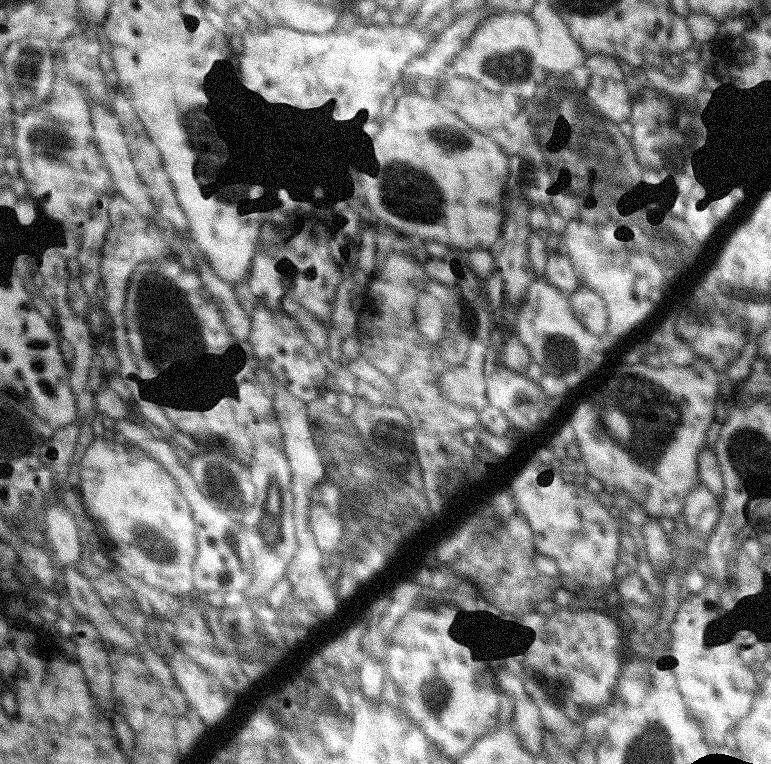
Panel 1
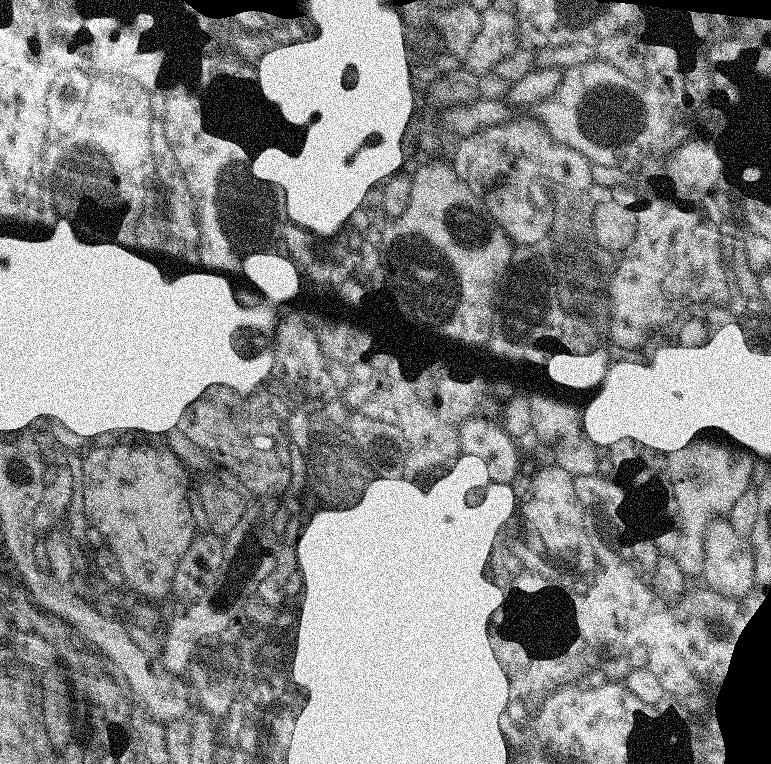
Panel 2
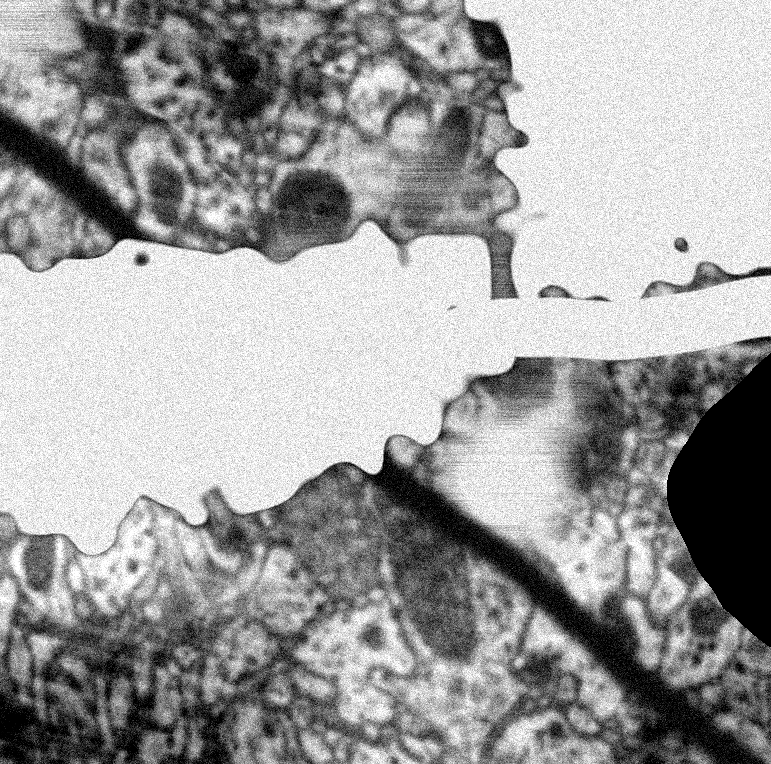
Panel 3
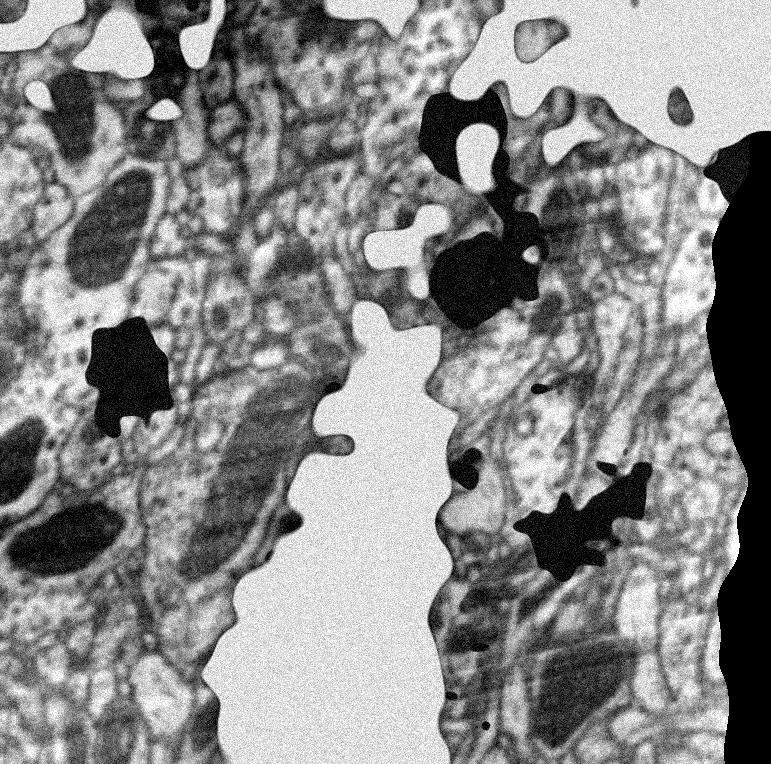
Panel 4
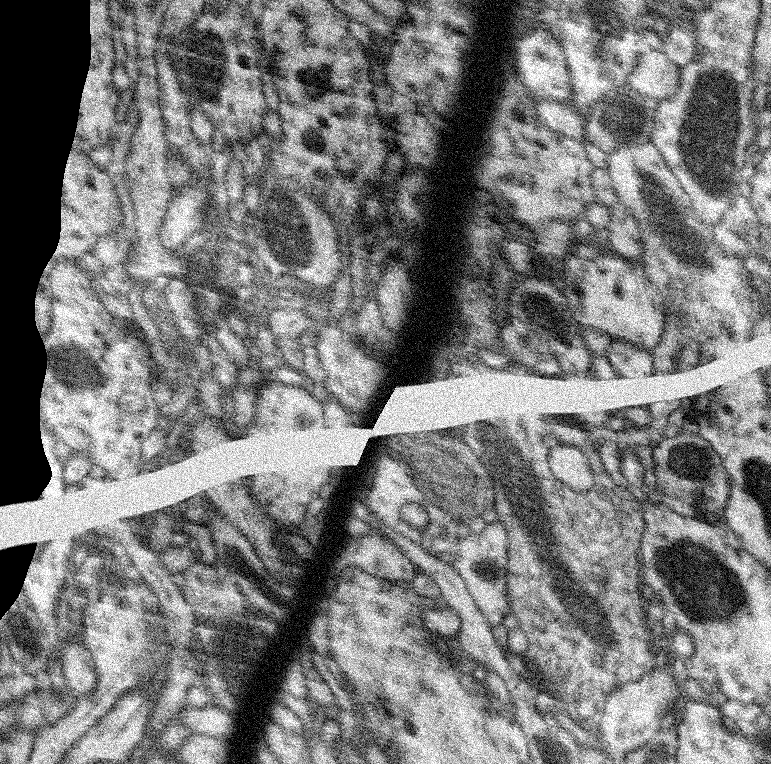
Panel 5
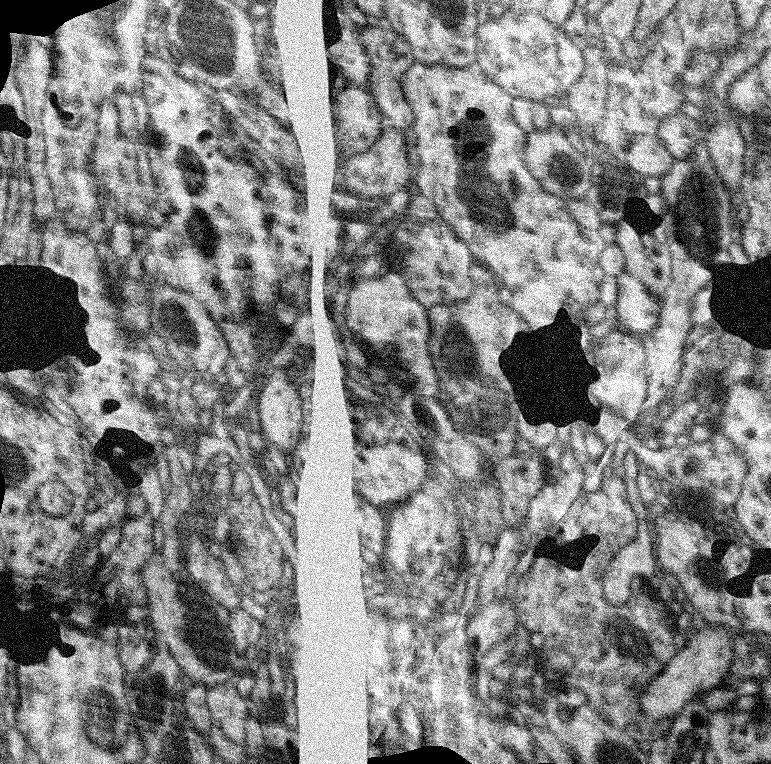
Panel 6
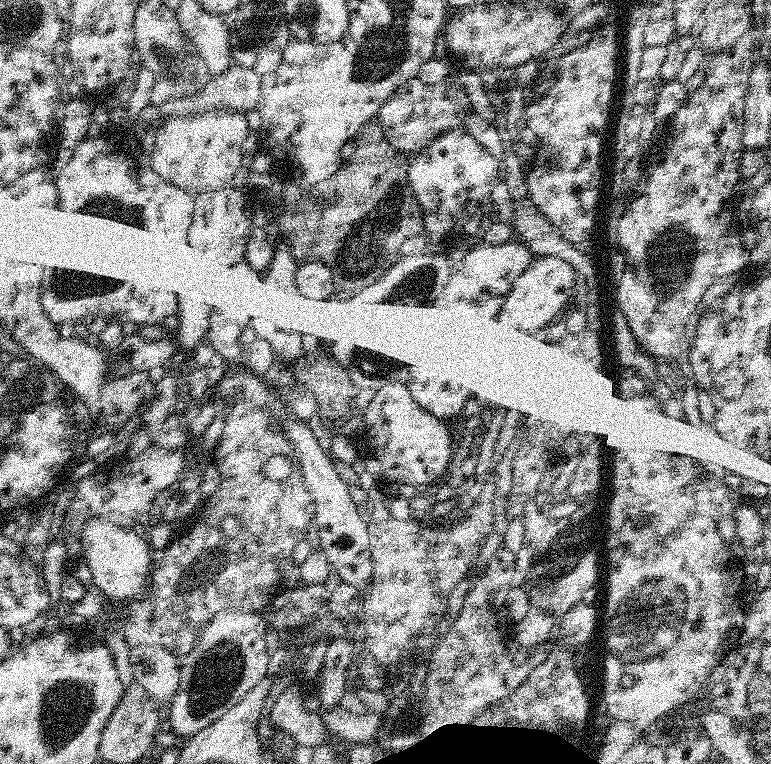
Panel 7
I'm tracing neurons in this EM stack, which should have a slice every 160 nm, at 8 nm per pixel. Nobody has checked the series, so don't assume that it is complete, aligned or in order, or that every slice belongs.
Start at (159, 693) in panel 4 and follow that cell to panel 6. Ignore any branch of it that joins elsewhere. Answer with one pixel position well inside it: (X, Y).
(706, 662)

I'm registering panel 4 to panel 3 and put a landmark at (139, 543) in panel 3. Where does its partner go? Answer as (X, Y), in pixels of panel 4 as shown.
(524, 456)

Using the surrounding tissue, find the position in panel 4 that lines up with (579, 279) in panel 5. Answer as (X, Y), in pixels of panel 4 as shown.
(193, 282)

